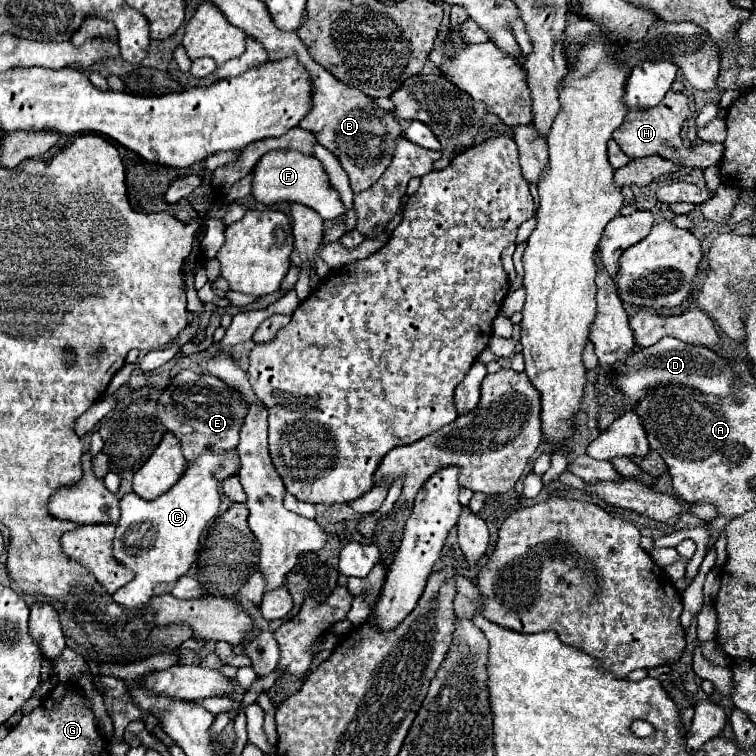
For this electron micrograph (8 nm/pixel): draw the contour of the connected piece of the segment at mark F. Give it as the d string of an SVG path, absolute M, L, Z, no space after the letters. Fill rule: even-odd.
M272 150L258 160L258 164L252 168L252 198L264 206L274 206L278 202L306 204L322 218L336 218L344 212L340 194L330 186L322 162L294 150Z

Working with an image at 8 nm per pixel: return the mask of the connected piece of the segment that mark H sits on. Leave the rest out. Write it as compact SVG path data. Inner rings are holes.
M668 92L662 100L662 104L658 104L658 108L650 108L650 112L628 112L622 126L612 134L612 138L616 140L616 144L622 148L622 152L630 158L630 160L638 160L638 158L646 158L646 156L660 156L666 160L672 160L674 164L684 166L684 160L680 156L680 152L684 150L682 138L680 138L680 130L684 120L690 114L690 104L686 94L682 92Z

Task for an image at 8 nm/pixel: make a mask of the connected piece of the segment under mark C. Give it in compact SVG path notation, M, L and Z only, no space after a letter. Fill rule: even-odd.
M206 448L186 466L180 480L156 500L138 498L136 492L126 492L120 498L120 520L116 524L112 554L116 562L132 570L136 576L112 596L116 604L126 608L142 608L152 596L170 592L174 580L188 572L196 560L202 530L218 514L220 480L216 478L216 472L224 468L224 460L240 460L238 450L216 452Z

